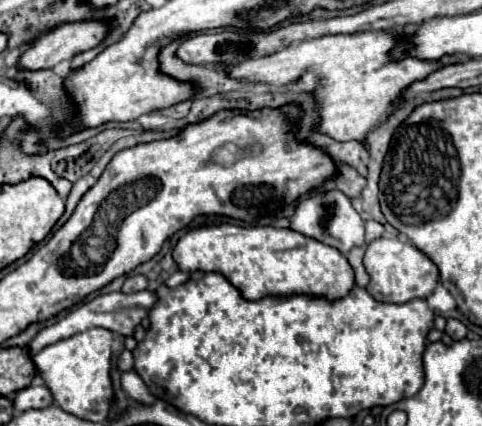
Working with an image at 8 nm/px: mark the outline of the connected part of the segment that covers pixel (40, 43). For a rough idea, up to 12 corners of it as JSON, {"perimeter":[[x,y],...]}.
{"perimeter":[[71,22],[33,40],[17,68],[47,70],[95,48],[103,22]]}

